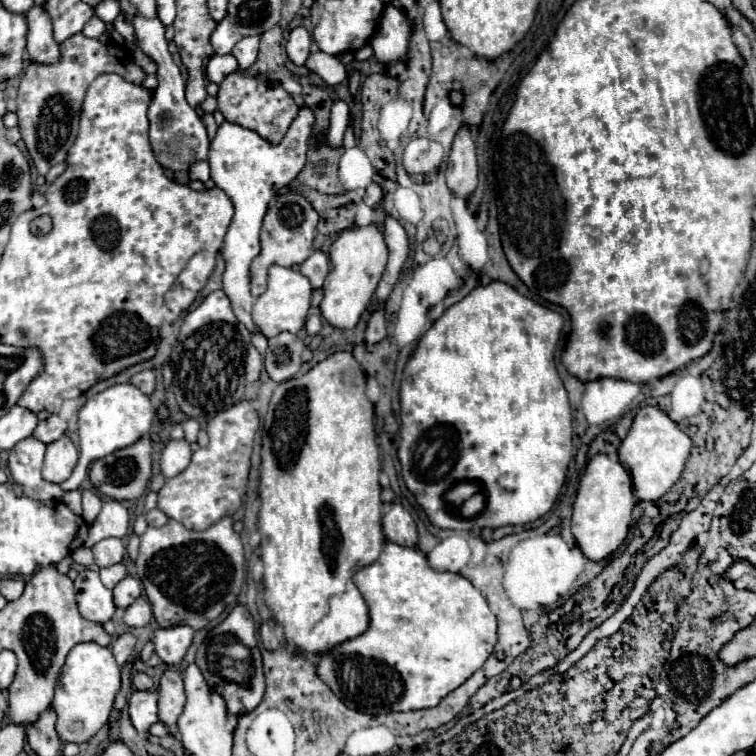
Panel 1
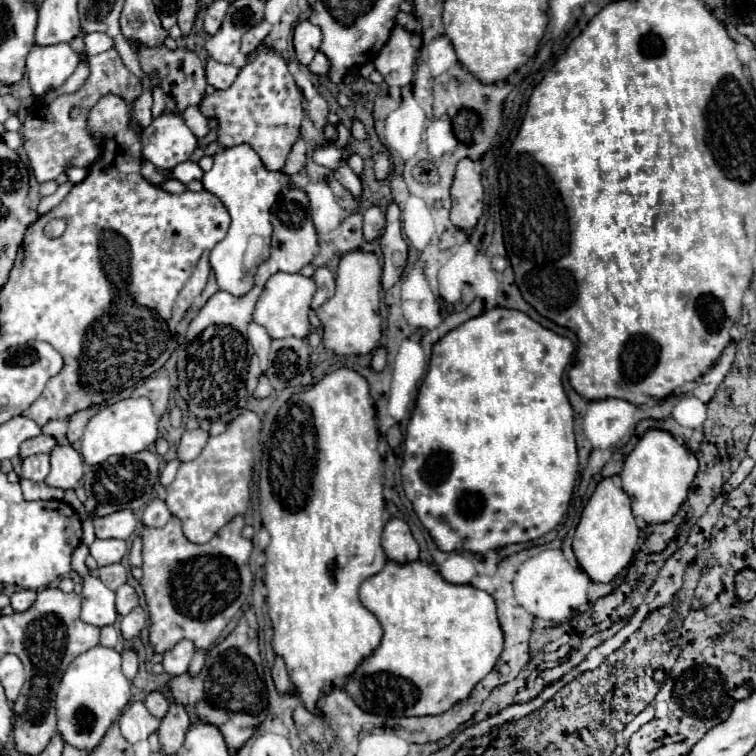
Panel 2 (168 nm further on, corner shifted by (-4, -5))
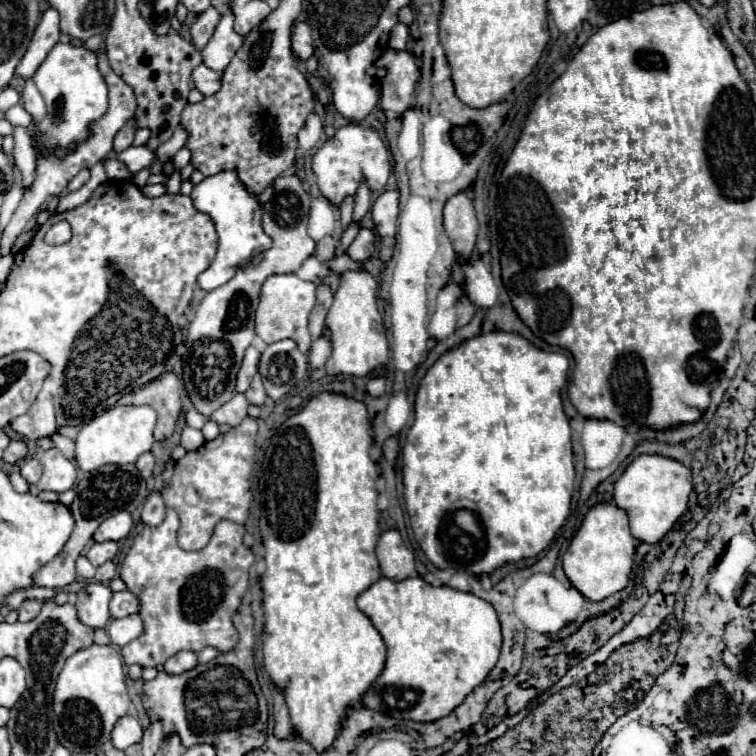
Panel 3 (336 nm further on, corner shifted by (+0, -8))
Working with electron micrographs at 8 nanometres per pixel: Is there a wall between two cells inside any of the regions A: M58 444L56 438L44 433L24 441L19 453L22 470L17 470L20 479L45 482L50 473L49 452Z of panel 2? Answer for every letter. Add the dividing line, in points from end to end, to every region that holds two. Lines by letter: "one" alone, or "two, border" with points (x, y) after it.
A: two, border (48, 454), (42, 452), (33, 453), (20, 458)

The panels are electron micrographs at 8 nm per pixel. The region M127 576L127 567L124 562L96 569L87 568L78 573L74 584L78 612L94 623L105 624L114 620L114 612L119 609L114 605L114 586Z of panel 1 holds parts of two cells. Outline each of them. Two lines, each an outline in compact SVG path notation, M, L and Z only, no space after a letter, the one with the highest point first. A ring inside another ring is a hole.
M120 562L110 567L99 568L98 572L103 585L113 590L114 586L127 576L127 567L124 562Z
M91 567L79 572L73 584L78 612L84 619L101 624L115 619L112 615L119 609L114 605L113 590L103 585L98 569Z

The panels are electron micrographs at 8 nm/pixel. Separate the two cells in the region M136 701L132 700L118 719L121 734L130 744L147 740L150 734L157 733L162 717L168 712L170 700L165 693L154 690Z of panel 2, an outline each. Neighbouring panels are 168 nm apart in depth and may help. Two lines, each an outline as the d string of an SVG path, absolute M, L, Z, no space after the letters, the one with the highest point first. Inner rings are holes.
M158 690L148 691L143 694L141 700L144 701L144 705L148 708L152 715L162 719L168 712L169 699L167 699L165 693Z
M132 700L118 719L121 734L130 744L147 740L150 734L157 733L161 723L161 719L149 712L143 700L136 701Z

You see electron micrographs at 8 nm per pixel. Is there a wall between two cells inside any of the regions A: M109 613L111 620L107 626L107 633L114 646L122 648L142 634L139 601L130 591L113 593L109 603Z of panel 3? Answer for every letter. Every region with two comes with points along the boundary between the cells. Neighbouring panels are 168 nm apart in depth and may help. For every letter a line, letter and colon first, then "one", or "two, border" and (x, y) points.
A: two, border (138, 613), (133, 612), (126, 616), (111, 618)

